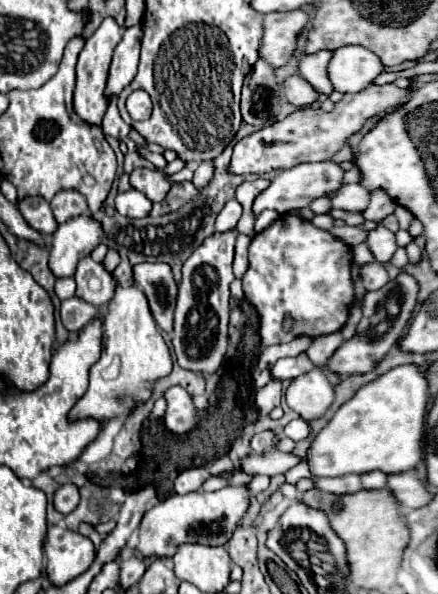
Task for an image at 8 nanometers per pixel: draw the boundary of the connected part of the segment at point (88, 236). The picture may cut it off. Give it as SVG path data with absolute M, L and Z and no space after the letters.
M81 214L69 222L59 224L51 240L49 266L57 278L73 276L77 262L89 256L103 238L103 226L99 220Z

